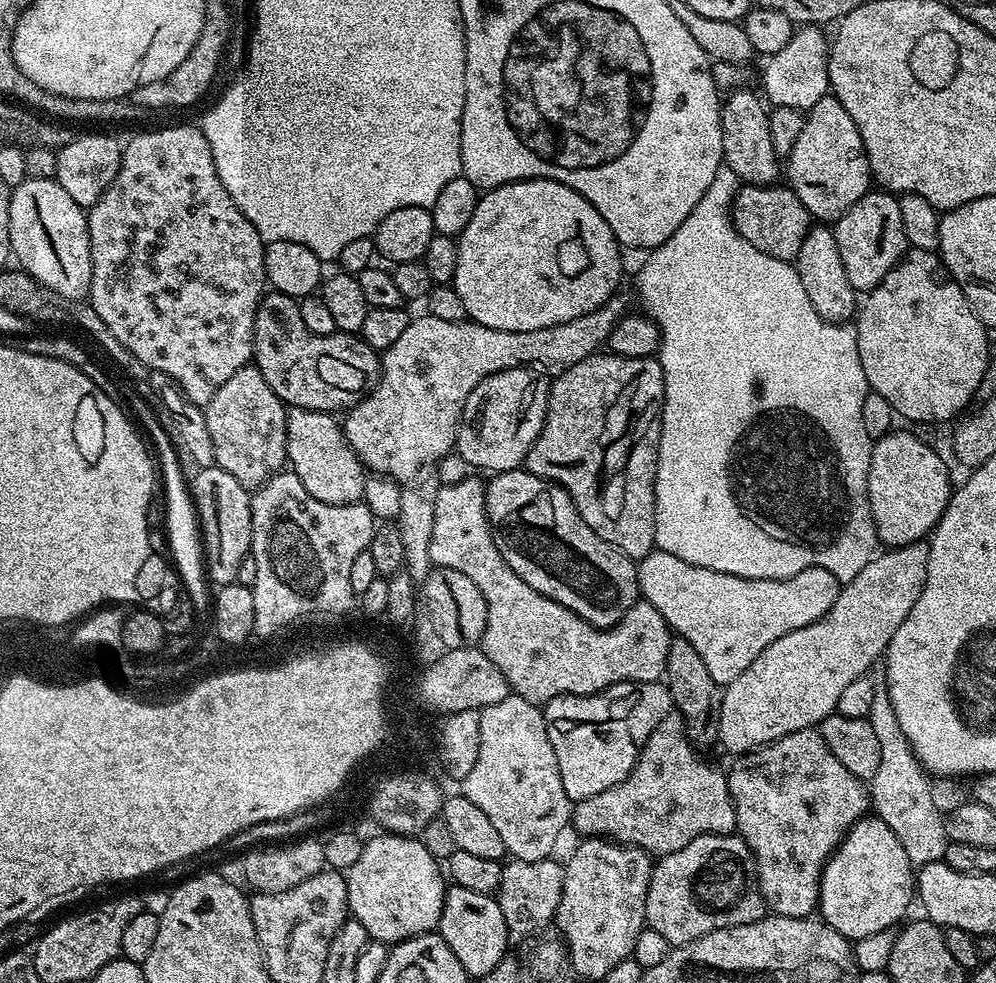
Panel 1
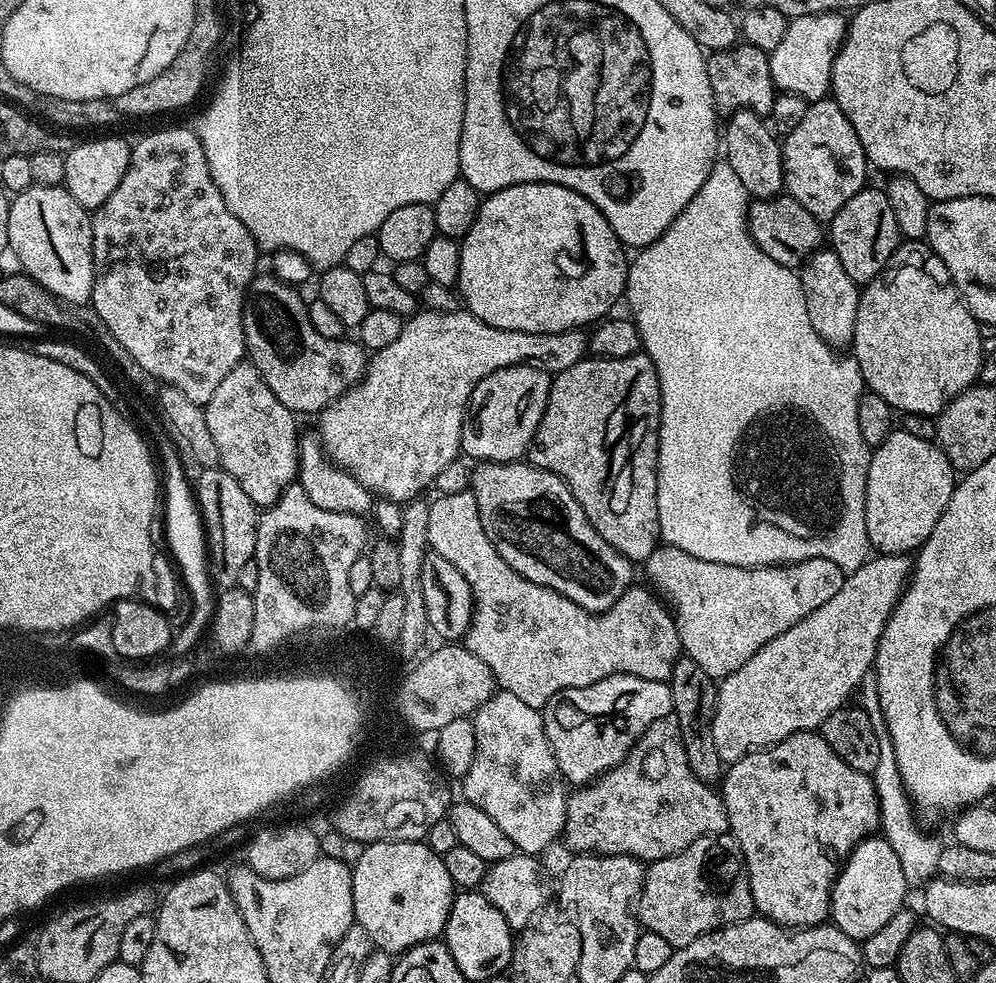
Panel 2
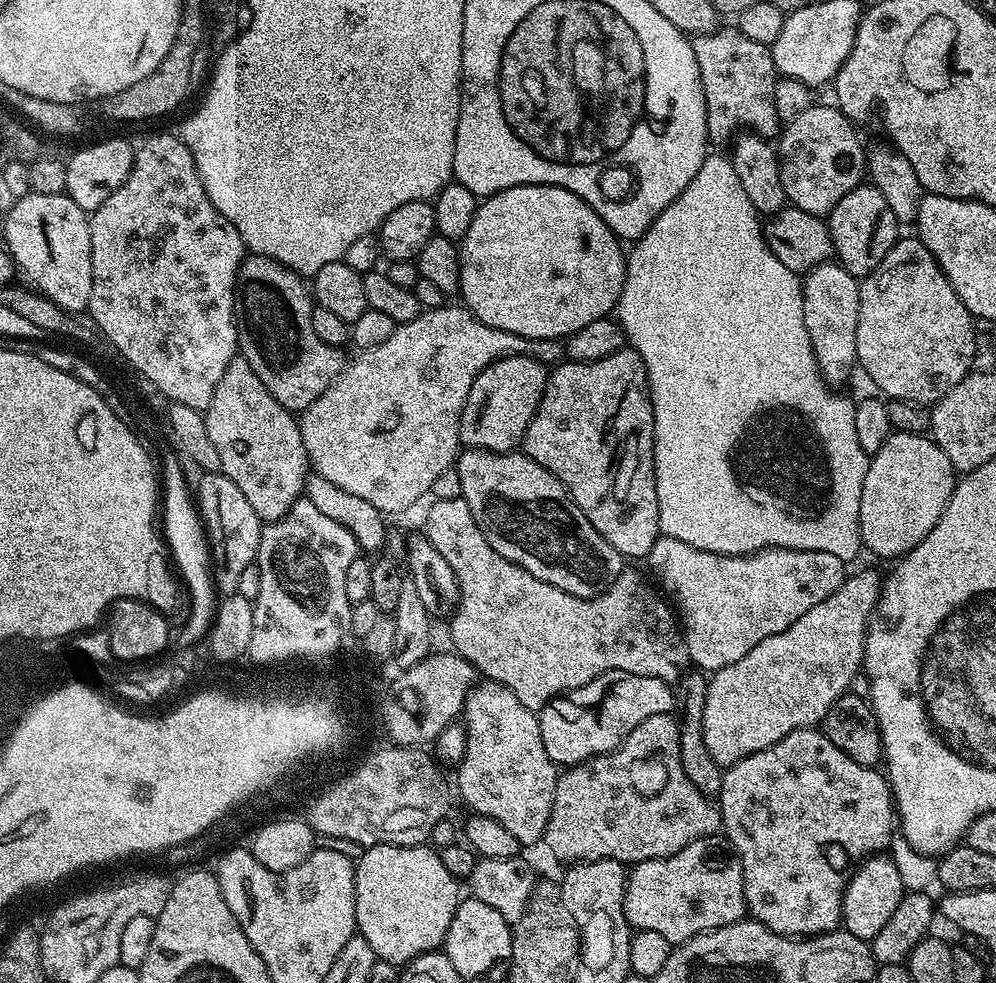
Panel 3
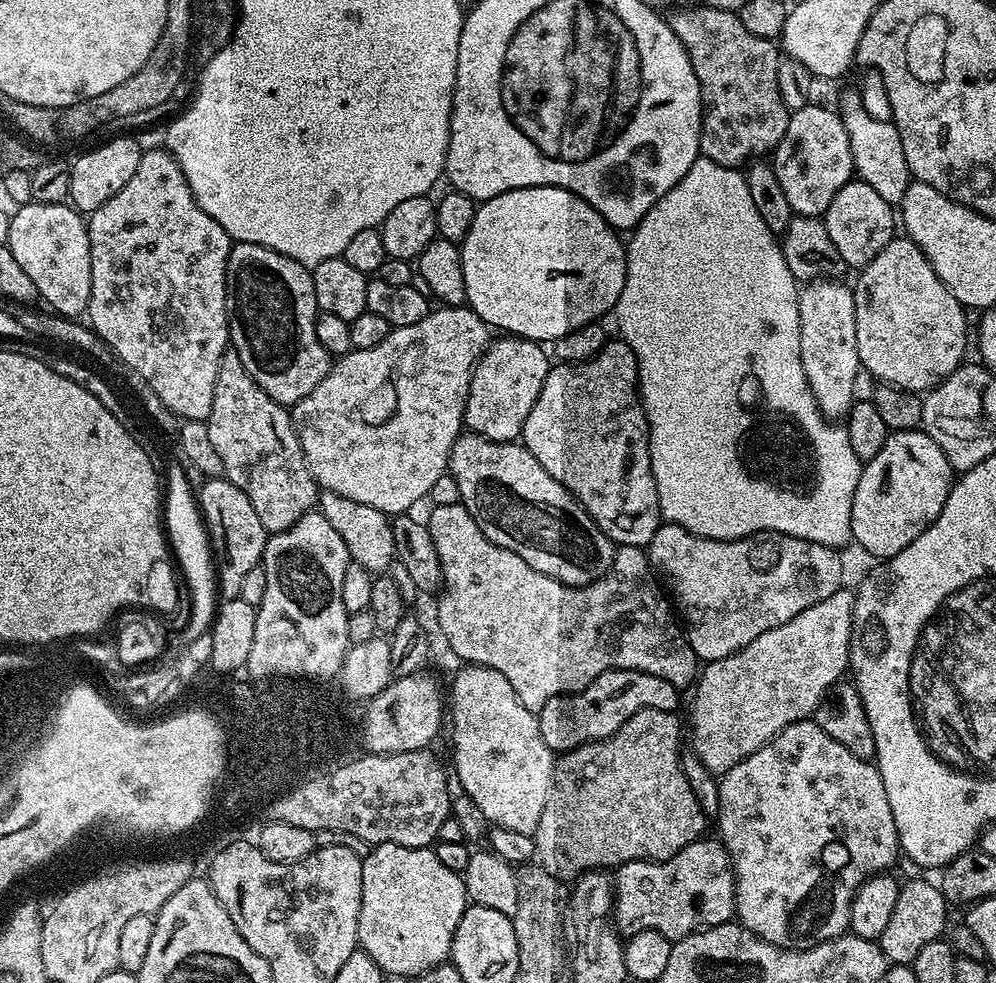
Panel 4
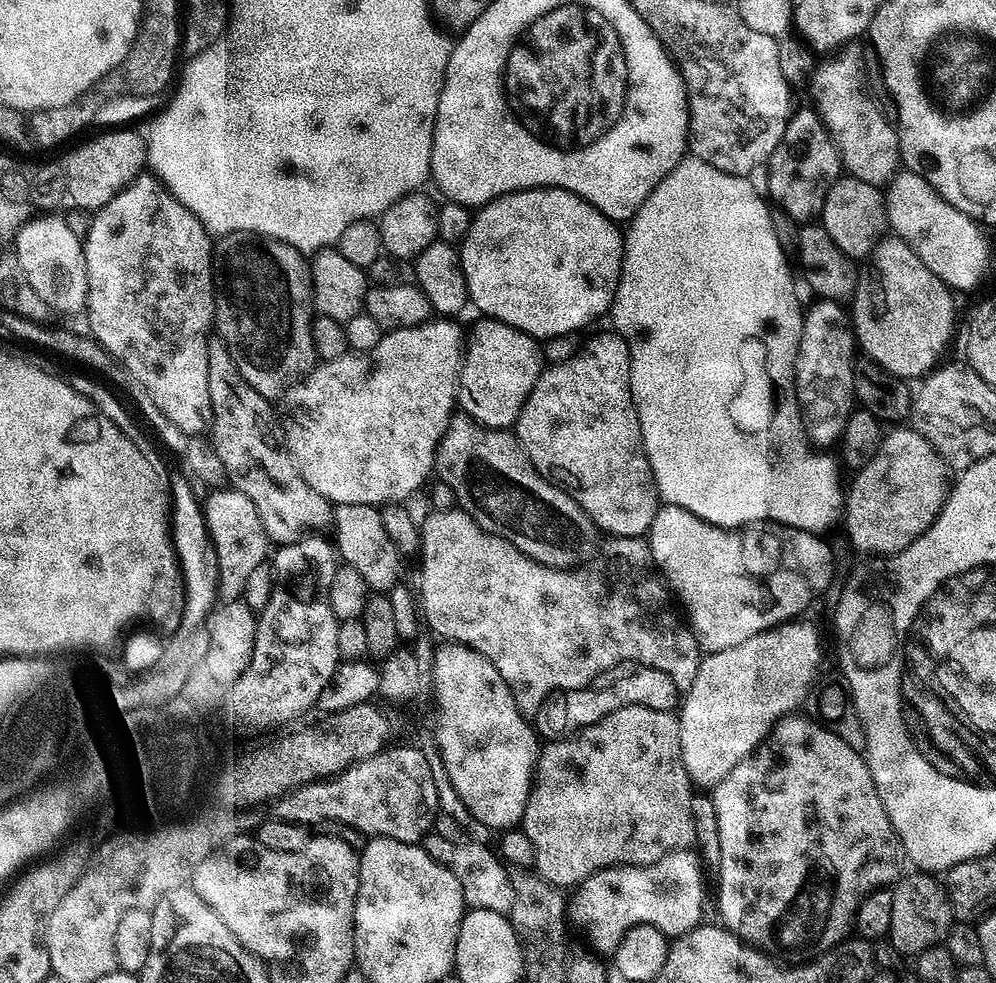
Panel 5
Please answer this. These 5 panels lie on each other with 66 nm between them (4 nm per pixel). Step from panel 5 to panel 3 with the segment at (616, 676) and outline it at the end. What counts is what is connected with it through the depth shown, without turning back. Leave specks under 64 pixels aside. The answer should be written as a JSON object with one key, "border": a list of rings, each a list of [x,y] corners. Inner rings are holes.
{"border":[[[607,672],[586,682],[586,686],[569,692],[561,692],[546,707],[540,709],[538,715],[542,746],[546,746],[546,754],[557,766],[584,764],[596,756],[613,752],[637,726],[646,722],[646,718],[654,718],[654,714],[669,714],[677,707],[677,704],[677,693],[667,680],[646,678],[629,672]]]}

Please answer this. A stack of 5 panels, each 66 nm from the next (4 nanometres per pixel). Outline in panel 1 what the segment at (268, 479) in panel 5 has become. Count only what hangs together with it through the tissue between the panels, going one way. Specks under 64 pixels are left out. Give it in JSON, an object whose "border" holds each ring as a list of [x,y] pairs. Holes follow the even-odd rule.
{"border":[[[255,366],[238,370],[222,386],[210,403],[203,405],[206,430],[214,442],[215,467],[226,470],[238,478],[242,486],[255,490],[285,467],[286,450],[286,405],[270,390],[266,378],[262,378]]]}

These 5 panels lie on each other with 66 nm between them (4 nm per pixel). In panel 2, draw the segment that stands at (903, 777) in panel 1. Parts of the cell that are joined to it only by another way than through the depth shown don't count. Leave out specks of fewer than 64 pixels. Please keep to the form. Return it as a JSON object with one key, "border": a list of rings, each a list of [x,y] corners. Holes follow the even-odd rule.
{"border":[[[875,669],[867,671],[862,676],[862,682],[858,689],[859,705],[870,715],[871,725],[874,726],[878,736],[879,756],[878,765],[872,773],[875,782],[875,792],[879,798],[880,832],[890,842],[894,854],[901,863],[902,874],[910,888],[920,888],[927,884],[937,875],[938,859],[943,848],[943,841],[924,832],[916,822],[914,814],[915,807],[911,801],[908,791],[905,790],[904,779],[901,778],[901,771],[898,770],[897,756],[893,748],[893,740],[885,724],[885,716],[881,710],[881,698],[878,695],[878,678]]]}

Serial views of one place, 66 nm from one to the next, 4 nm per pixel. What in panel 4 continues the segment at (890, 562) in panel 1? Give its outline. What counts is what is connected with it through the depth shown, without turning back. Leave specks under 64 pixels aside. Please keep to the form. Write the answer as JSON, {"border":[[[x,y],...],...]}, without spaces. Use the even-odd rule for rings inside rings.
{"border":[[[842,586],[830,598],[822,598],[814,606],[802,610],[790,622],[758,634],[750,646],[738,650],[721,660],[710,660],[703,665],[695,681],[696,701],[692,704],[691,751],[714,774],[729,772],[738,762],[766,746],[786,726],[807,720],[826,699],[832,687],[841,683],[840,676],[849,671],[848,655],[852,641],[852,621],[856,615],[856,593]]]}

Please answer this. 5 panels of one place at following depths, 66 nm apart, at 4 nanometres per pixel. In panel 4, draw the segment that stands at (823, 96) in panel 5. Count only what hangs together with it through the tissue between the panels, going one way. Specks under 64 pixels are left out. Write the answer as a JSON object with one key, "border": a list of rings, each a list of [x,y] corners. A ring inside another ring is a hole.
{"border":[[[848,92],[841,98],[838,111],[846,126],[846,134],[850,134],[850,148],[856,166],[855,175],[870,186],[874,186],[875,192],[881,198],[886,198],[888,204],[899,206],[908,189],[910,173],[902,138],[895,123],[888,118],[879,120],[878,117],[871,116],[856,92]]]}

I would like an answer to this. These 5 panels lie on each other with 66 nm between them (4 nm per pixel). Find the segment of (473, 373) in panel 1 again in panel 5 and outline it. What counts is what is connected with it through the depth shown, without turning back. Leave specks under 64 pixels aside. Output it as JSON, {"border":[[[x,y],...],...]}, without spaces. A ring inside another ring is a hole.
{"border":[[[433,318],[425,324],[419,324],[413,328],[393,328],[374,346],[369,352],[349,351],[347,356],[334,358],[317,363],[307,376],[299,382],[291,385],[283,393],[284,412],[282,408],[282,435],[288,453],[292,455],[292,461],[296,463],[296,469],[302,474],[302,478],[322,498],[326,498],[332,505],[338,504],[370,504],[373,506],[385,506],[399,504],[407,501],[407,496],[412,496],[428,480],[428,475],[433,475],[436,467],[436,448],[444,437],[448,423],[452,421],[456,404],[456,388],[461,387],[460,370],[464,366],[464,354],[466,351],[466,332],[456,325],[452,318]]]}

